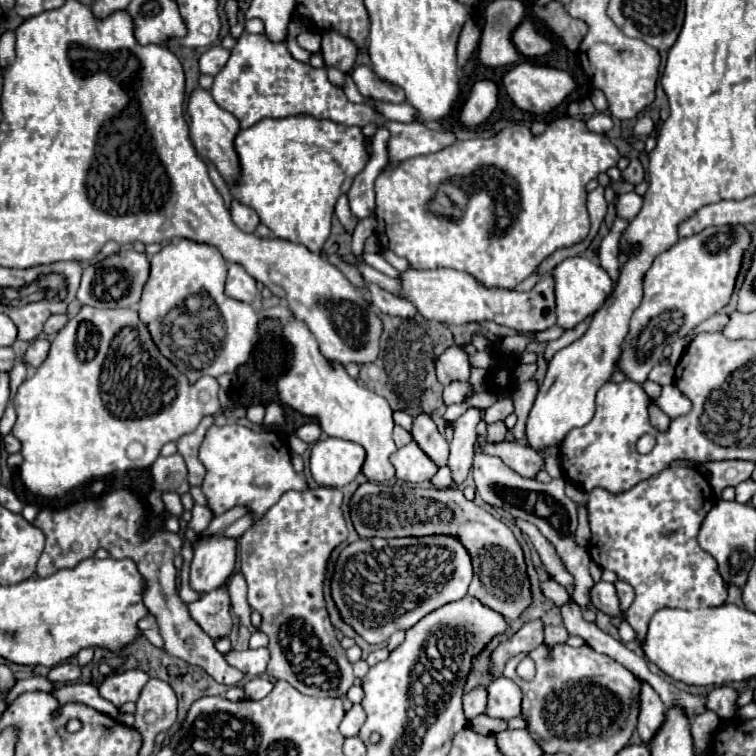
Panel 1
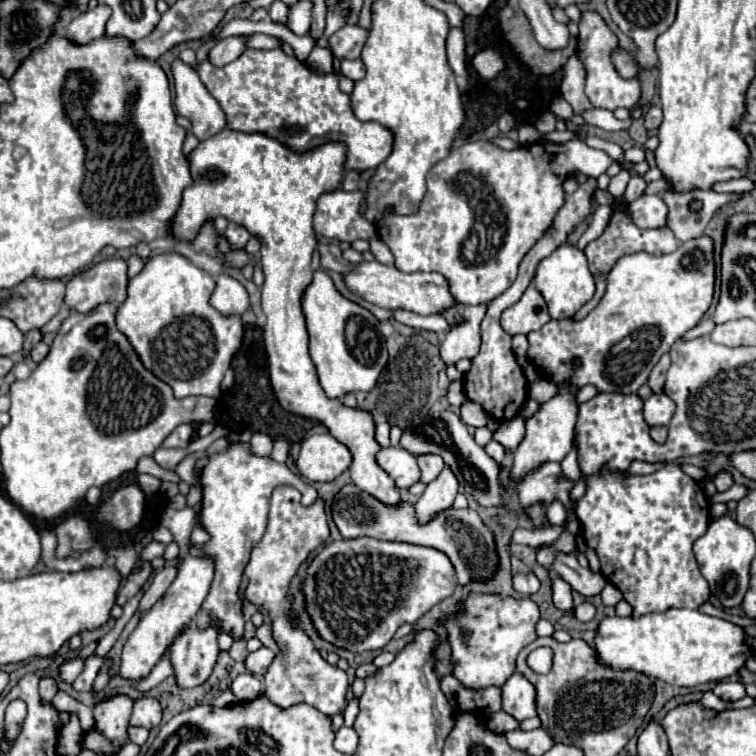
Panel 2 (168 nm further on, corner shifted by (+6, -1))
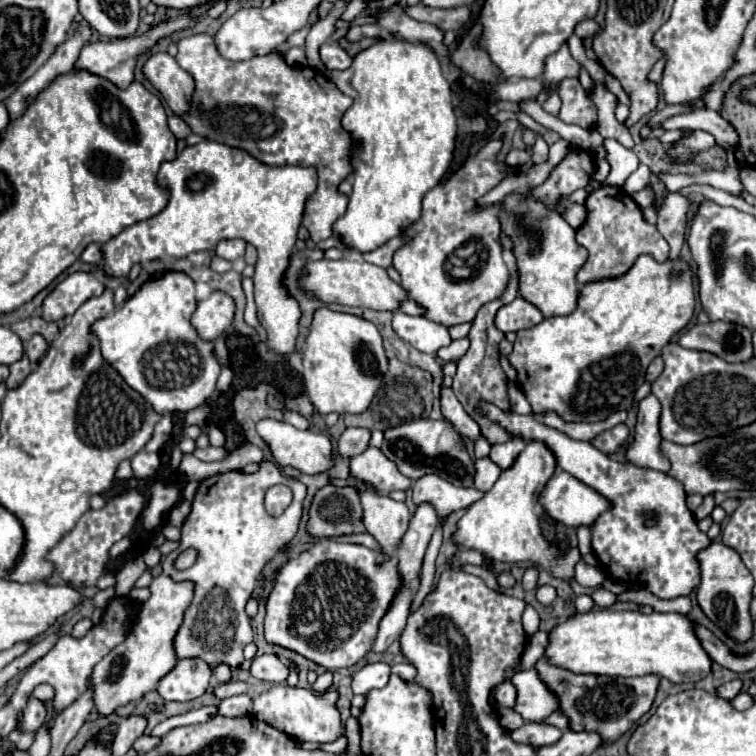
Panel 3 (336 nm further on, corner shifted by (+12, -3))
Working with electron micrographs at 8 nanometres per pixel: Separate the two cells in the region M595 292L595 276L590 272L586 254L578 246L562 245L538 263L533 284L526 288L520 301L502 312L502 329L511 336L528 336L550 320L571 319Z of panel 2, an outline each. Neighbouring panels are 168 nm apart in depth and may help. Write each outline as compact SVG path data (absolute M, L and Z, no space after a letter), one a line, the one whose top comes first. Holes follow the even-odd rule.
M569 244L558 247L538 263L533 284L542 293L551 320L571 319L596 292L595 276L590 272L586 254L578 246Z
M531 284L522 294L520 301L502 312L501 326L511 336L528 336L528 333L538 331L550 320L548 306L542 293Z

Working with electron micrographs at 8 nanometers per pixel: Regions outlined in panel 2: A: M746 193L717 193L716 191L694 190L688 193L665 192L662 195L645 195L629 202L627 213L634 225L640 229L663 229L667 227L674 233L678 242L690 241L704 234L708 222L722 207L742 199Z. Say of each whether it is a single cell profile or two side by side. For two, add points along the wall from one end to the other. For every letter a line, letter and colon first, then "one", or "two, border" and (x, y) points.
A: two, border (661, 195), (660, 198), (667, 209), (667, 226)

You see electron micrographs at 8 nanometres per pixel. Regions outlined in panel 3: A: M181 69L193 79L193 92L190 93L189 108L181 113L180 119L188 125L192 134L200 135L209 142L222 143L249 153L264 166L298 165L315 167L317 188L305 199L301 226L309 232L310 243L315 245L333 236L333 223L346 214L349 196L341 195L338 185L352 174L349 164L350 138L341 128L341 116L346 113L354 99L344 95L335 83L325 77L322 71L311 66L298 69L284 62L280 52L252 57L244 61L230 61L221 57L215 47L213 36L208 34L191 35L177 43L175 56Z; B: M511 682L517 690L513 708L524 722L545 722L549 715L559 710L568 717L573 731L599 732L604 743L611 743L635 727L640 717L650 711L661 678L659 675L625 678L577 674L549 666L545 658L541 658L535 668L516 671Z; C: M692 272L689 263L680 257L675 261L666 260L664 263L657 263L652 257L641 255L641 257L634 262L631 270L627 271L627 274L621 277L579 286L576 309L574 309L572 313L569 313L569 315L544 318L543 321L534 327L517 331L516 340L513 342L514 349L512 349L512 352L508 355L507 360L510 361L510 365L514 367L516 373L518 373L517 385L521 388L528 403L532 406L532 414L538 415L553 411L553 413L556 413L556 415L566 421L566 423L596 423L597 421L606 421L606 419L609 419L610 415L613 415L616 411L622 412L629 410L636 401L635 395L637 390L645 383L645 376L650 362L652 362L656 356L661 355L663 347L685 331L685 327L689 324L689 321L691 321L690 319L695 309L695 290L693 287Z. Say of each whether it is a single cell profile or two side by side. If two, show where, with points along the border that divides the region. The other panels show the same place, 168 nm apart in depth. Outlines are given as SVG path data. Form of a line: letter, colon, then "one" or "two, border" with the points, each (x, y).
A: one
B: two, border (536, 668), (538, 675), (558, 697), (559, 709)
C: one

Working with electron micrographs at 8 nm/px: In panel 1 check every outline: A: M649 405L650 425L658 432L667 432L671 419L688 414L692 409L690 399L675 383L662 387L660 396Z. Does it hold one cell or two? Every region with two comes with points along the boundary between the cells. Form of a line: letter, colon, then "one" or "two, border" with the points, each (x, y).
A: two, border (653, 400), (662, 410), (671, 418)

